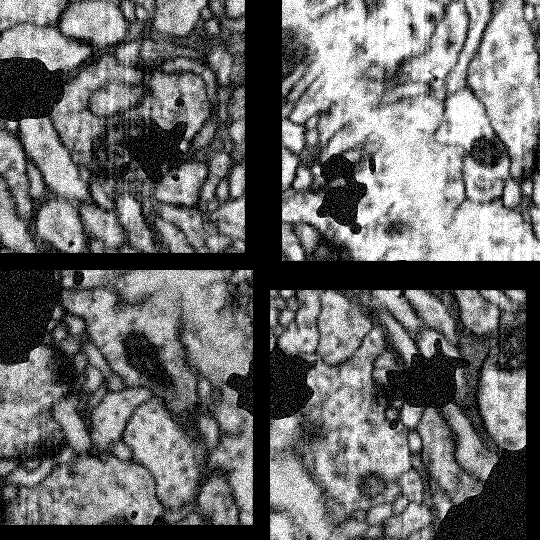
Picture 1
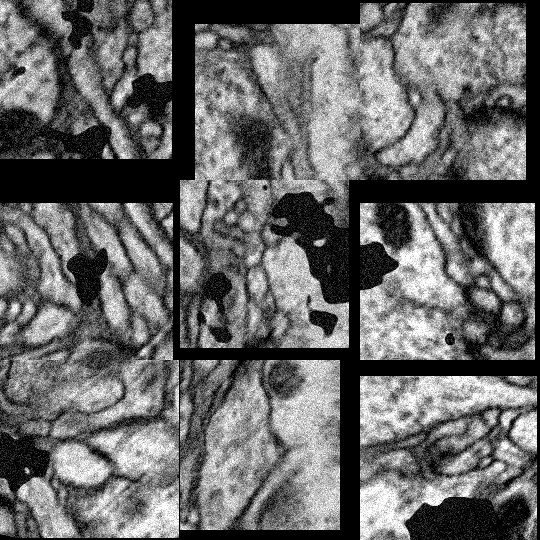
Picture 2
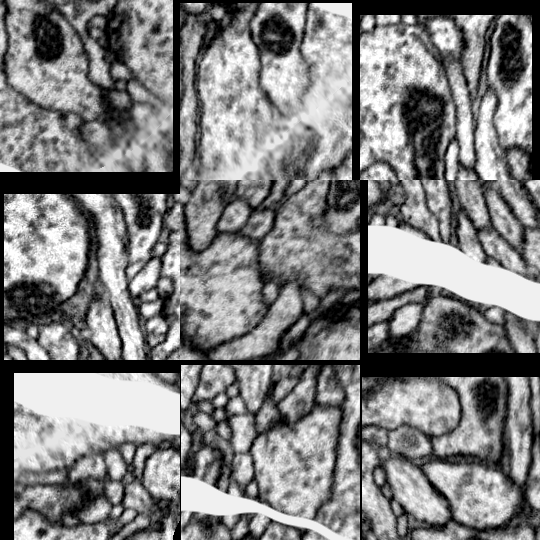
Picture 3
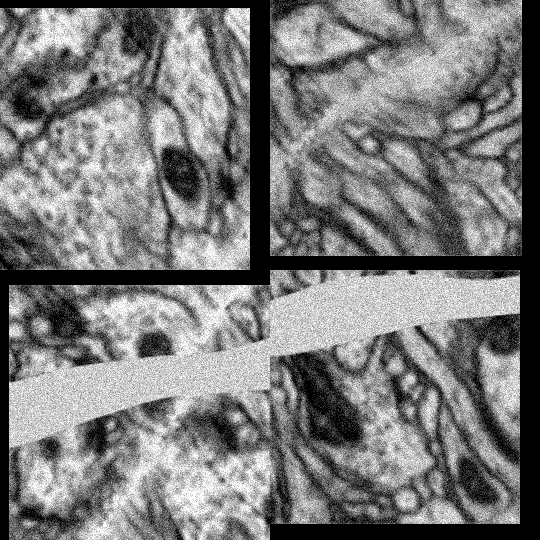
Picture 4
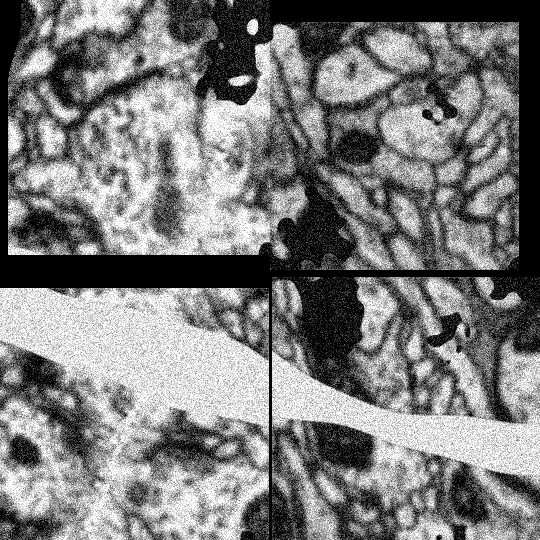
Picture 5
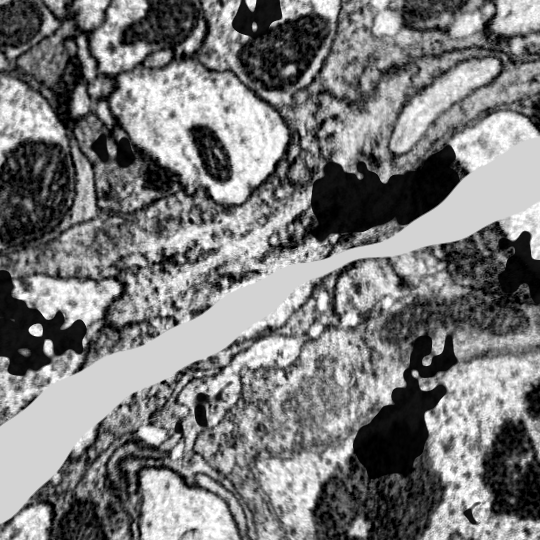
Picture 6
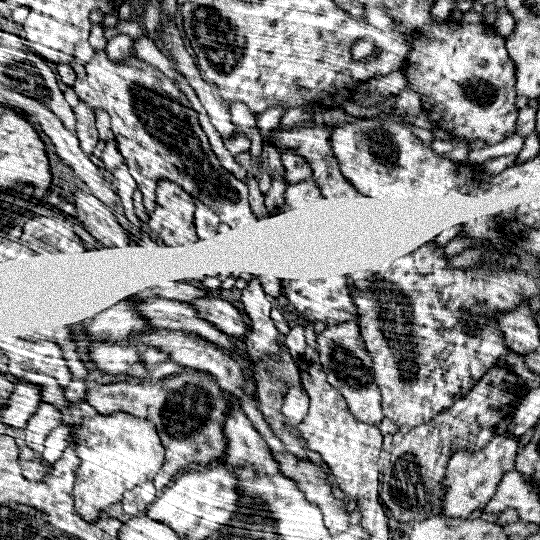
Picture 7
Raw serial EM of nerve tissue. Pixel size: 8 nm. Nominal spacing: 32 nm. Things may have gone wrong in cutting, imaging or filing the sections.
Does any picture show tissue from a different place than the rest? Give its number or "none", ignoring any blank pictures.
6

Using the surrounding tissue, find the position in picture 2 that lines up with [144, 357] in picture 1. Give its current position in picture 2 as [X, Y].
[389, 215]

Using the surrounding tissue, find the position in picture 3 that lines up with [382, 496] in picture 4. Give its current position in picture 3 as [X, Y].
[406, 21]

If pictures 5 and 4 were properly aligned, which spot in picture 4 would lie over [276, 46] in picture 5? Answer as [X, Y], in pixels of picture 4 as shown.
[237, 30]

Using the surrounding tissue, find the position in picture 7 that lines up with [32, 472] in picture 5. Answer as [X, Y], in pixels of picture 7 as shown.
[471, 73]

